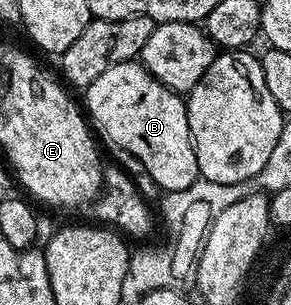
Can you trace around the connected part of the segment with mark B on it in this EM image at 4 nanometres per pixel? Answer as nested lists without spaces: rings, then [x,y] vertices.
[[[136,60],[125,64],[113,64],[113,68],[97,76],[97,80],[93,80],[93,84],[85,88],[85,94],[87,94],[85,110],[97,130],[97,125],[99,125],[98,133],[100,135],[103,133],[112,147],[120,146],[145,164],[146,171],[153,176],[160,191],[168,192],[189,188],[199,178],[197,156],[189,132],[189,116],[184,95],[175,94],[169,88],[165,88],[165,84],[161,84],[161,80],[153,77],[144,68],[142,62]]]

